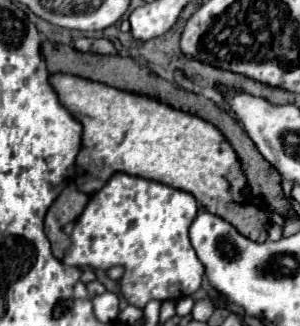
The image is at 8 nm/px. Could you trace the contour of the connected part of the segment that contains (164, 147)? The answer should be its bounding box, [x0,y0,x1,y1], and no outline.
[49,75,269,243]

